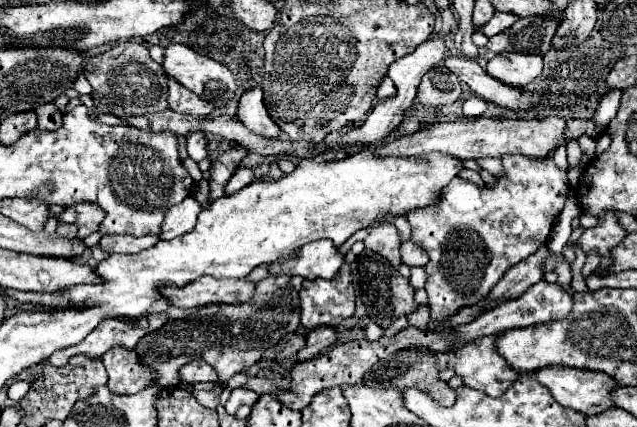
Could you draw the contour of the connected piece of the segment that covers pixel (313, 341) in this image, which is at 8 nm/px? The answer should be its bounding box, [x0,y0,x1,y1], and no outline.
[297,326,339,360]

